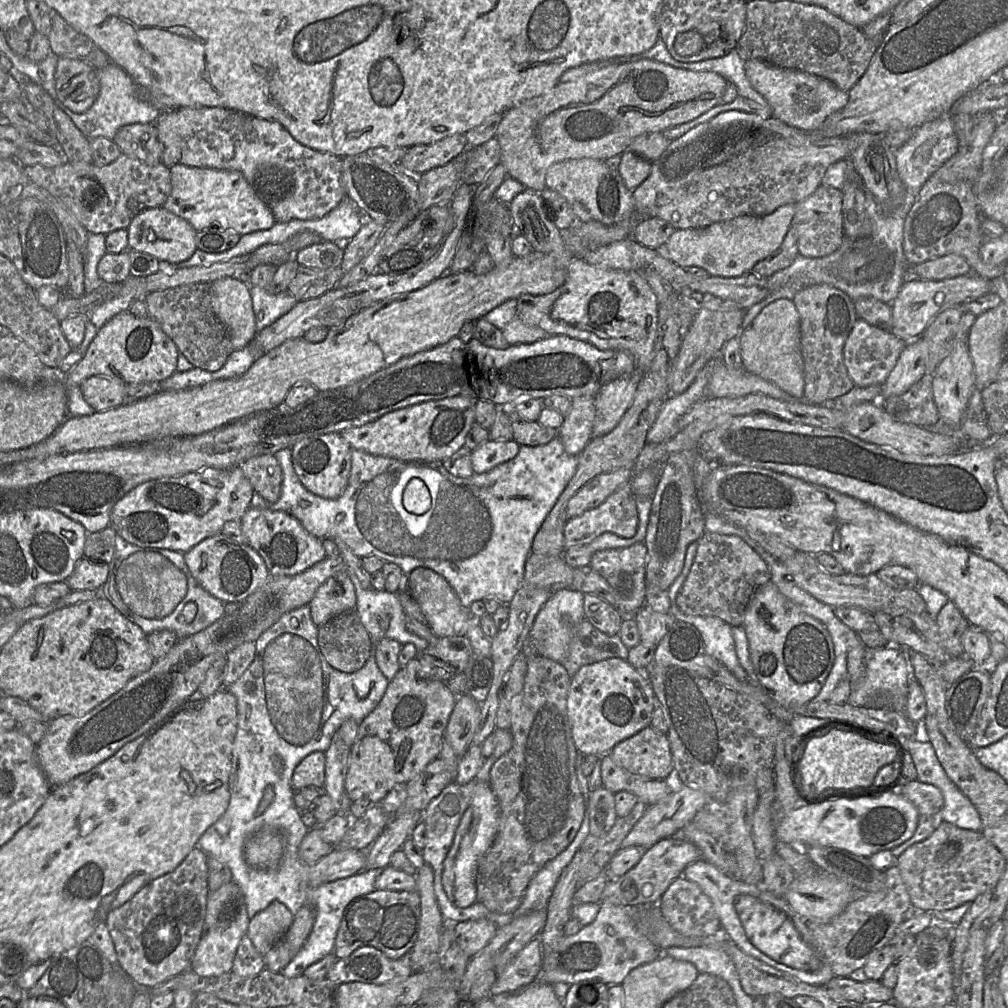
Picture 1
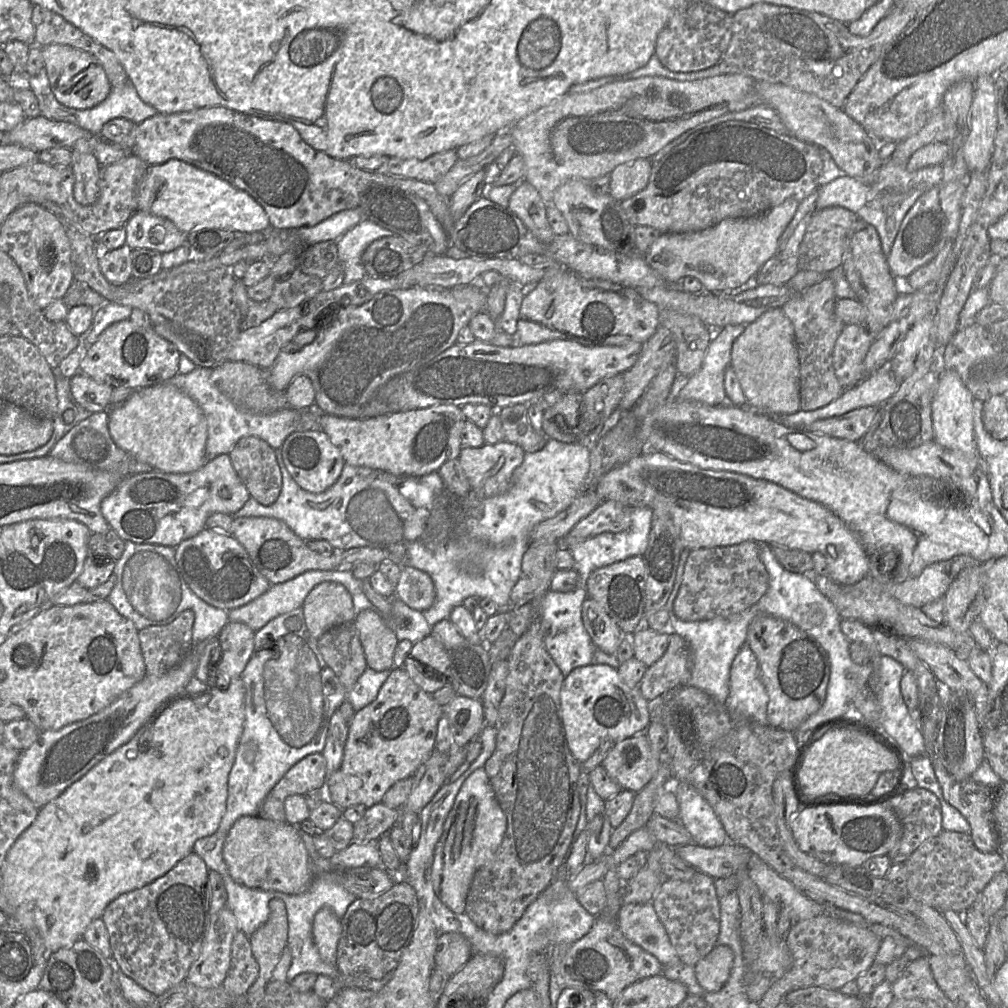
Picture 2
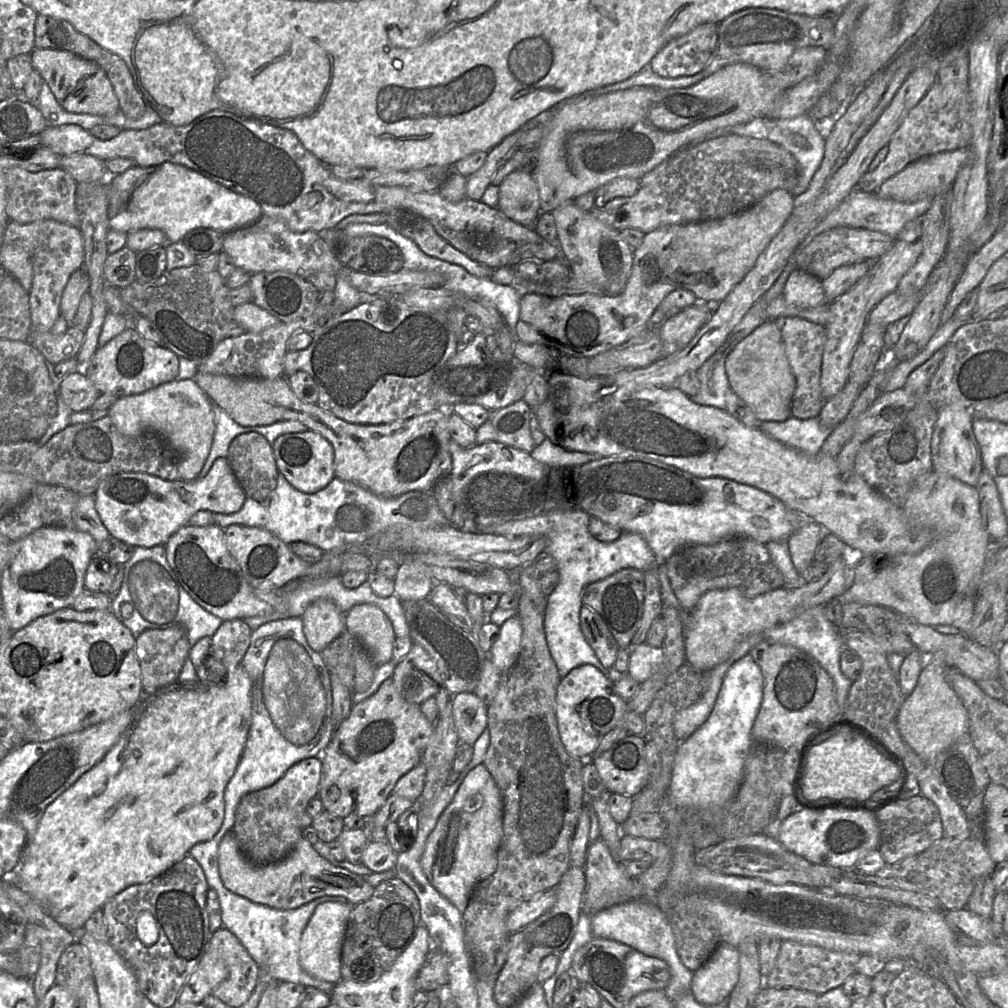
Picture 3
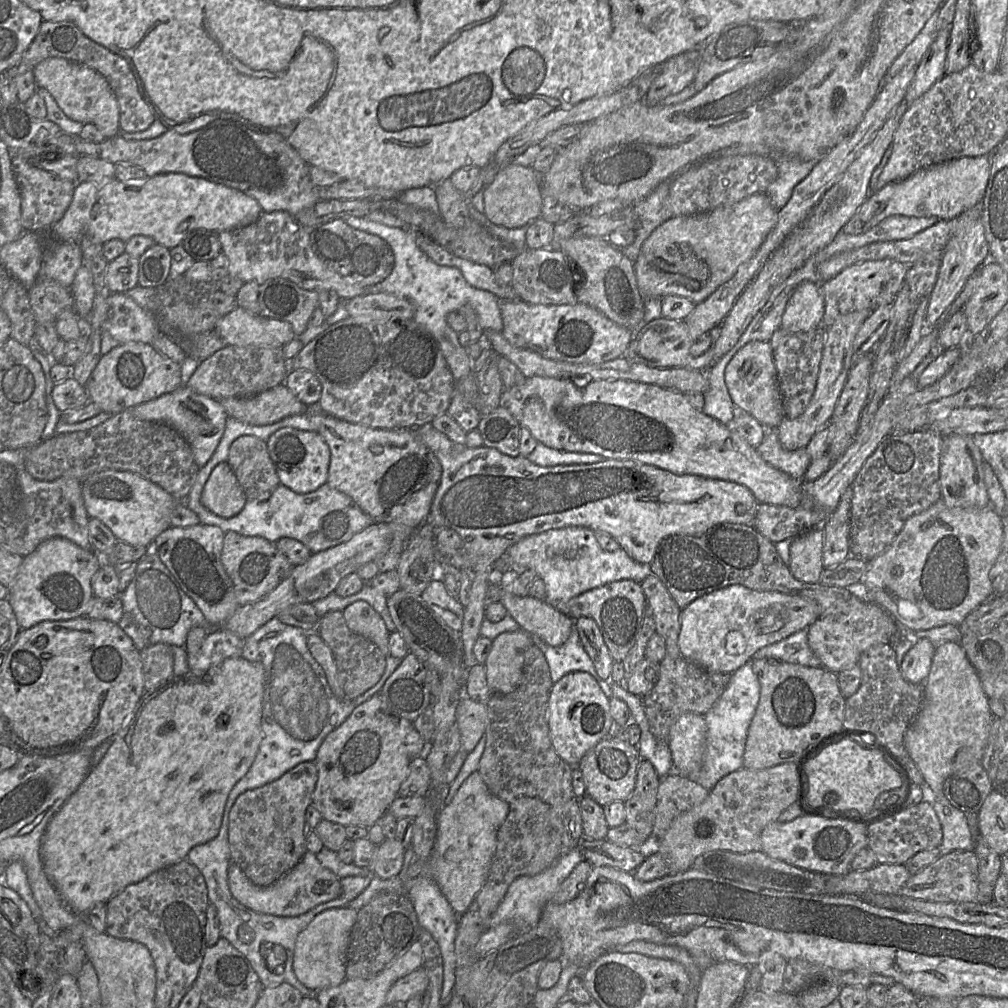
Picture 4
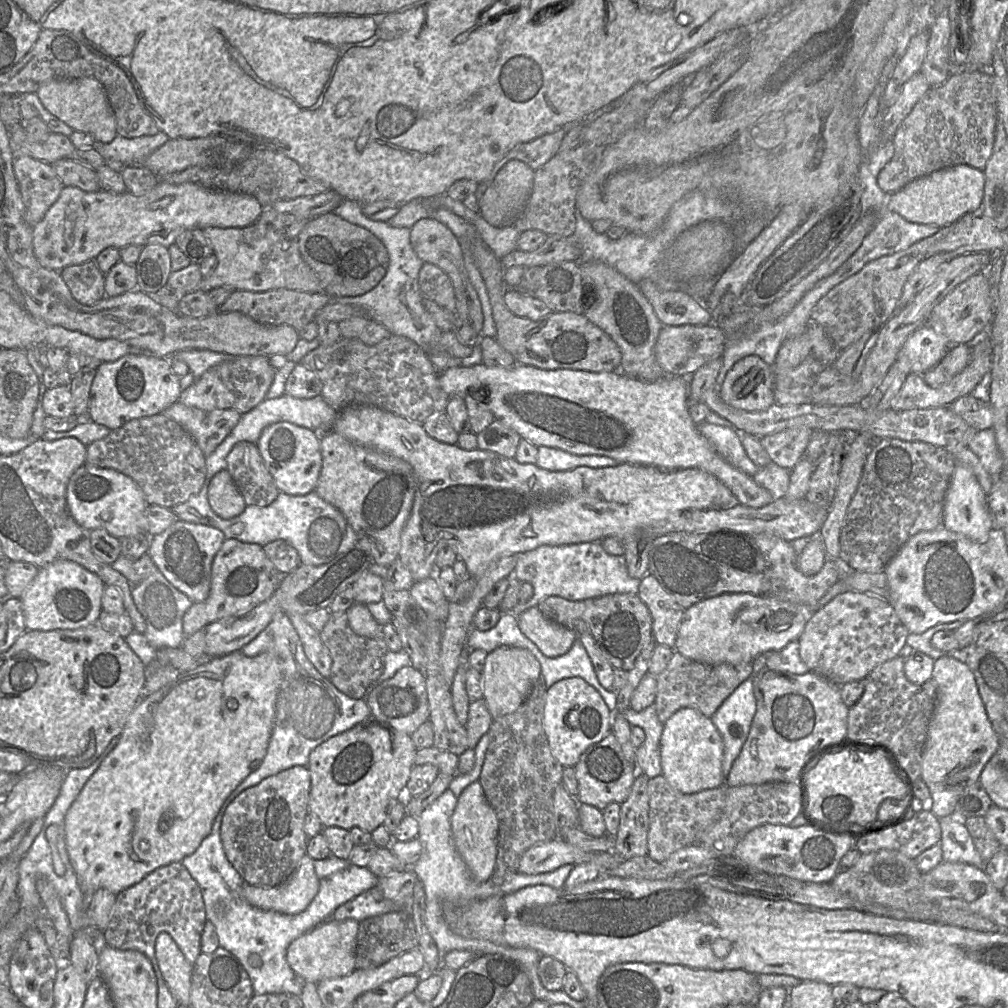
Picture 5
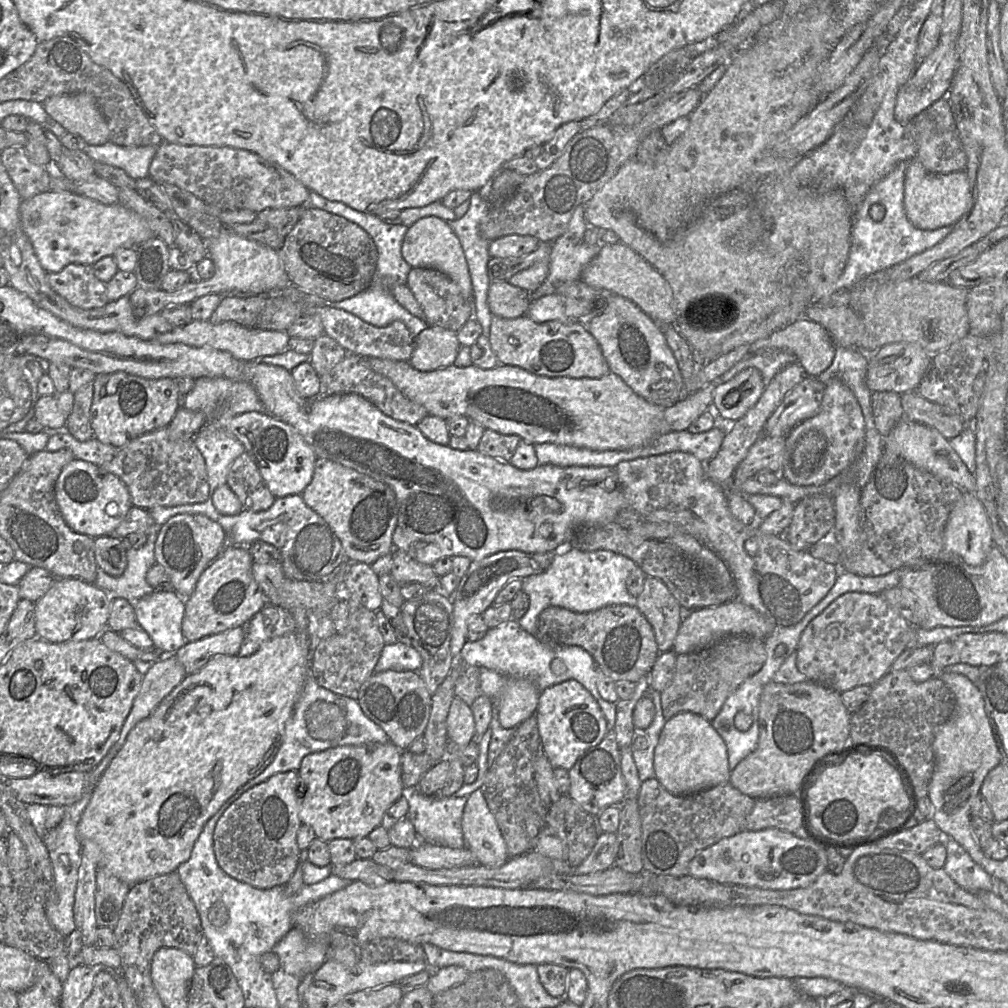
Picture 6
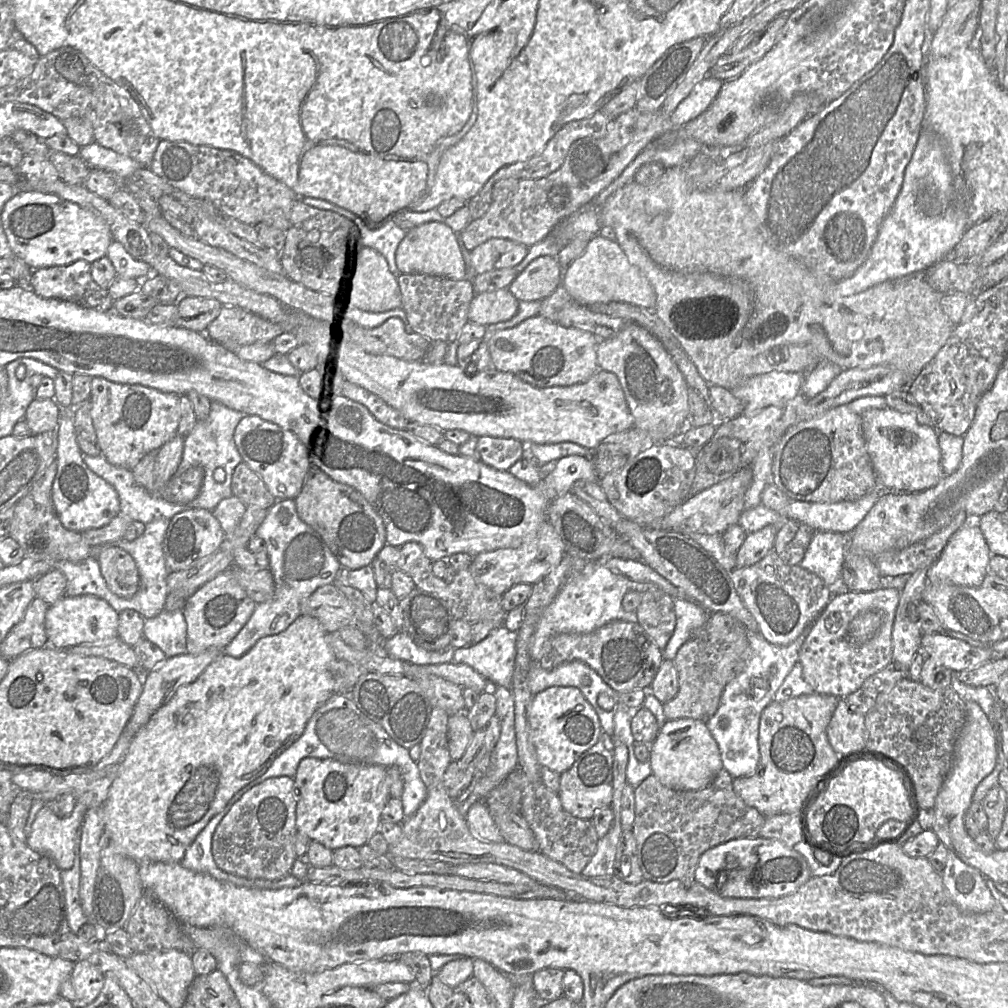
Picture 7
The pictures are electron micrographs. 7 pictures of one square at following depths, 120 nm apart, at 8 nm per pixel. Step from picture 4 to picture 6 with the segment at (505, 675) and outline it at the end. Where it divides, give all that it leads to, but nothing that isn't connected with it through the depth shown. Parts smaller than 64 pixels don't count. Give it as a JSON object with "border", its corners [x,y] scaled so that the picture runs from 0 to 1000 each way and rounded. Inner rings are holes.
{"border":[[[476,663],[475,684],[487,695],[492,694],[500,723],[512,722],[530,708],[537,687],[527,674],[497,670],[483,663]]]}

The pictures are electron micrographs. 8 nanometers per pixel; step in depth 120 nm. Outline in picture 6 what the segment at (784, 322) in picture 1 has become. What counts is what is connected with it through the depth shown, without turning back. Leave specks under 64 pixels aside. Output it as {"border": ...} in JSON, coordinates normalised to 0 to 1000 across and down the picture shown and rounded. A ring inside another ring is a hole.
{"border":[[[739,365],[722,379],[708,382],[705,401],[714,415],[729,419],[751,400],[758,386],[754,369]]]}

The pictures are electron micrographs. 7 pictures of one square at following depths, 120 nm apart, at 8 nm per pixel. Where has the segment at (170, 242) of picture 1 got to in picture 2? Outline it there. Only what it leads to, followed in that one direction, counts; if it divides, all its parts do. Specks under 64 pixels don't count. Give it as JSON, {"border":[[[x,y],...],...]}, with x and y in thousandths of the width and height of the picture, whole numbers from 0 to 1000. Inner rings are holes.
{"border":[[[135,209],[124,222],[125,242],[130,247],[145,246],[170,250],[186,239],[186,232],[162,215]]]}

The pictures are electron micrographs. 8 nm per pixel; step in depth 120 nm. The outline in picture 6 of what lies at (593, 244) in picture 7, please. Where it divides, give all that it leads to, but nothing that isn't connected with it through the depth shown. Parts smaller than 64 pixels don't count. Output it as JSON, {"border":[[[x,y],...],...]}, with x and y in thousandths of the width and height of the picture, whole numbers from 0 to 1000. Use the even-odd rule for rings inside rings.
{"border":[[[615,239],[598,242],[592,254],[577,268],[575,278],[586,286],[601,288],[627,299],[652,320],[670,320],[668,291],[664,282],[640,257]]]}

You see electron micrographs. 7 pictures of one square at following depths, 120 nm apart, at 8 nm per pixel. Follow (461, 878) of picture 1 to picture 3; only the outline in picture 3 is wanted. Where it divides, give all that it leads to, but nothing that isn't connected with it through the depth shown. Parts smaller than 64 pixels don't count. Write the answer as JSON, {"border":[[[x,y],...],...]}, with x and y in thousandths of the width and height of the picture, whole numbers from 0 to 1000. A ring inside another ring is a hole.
{"border":[[[475,758],[460,772],[424,832],[417,854],[419,863],[431,881],[457,906],[470,880],[492,863],[498,813],[497,787],[482,761]]]}

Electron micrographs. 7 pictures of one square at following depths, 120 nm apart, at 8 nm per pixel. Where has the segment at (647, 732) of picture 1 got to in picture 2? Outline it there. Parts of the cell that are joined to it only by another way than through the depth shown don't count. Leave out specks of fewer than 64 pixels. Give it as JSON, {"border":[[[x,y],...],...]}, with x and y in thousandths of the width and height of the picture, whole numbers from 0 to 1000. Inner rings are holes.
{"border":[[[639,726],[610,737],[596,759],[617,784],[632,787],[647,773],[655,756]]]}

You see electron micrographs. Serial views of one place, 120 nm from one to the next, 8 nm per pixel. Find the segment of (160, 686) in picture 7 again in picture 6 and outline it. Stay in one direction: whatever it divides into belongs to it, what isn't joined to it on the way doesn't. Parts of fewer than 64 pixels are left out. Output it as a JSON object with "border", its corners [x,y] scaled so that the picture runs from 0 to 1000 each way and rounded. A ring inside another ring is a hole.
{"border":[[[237,621],[192,637],[186,637],[174,647],[174,651],[188,670],[196,666],[212,652],[235,650],[242,631],[243,622]]]}

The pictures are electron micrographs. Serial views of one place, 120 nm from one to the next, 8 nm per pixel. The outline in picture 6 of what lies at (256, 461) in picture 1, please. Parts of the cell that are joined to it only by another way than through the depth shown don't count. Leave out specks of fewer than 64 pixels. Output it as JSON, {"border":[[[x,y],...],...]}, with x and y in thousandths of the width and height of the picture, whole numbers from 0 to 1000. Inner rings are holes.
{"border":[[[245,449],[235,453],[226,468],[225,480],[238,496],[242,506],[263,507],[274,493],[268,488],[252,455]]]}

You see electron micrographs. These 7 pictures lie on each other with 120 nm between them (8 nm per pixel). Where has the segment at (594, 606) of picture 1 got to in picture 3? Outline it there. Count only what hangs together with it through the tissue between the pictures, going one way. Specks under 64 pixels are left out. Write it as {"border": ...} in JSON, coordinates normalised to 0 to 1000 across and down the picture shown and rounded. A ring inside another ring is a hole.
{"border":[[[577,600],[574,606],[574,618],[582,639],[586,642],[595,658],[602,664],[608,662],[614,642],[598,613],[584,602]]]}

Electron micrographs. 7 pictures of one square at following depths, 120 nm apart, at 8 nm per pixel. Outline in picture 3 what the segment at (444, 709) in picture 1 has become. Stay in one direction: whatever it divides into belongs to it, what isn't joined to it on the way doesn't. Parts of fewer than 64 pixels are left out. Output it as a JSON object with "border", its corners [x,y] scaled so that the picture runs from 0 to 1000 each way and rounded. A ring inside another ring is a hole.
{"border":[[[385,673],[380,676],[375,685],[369,690],[355,698],[350,698],[346,710],[334,720],[329,733],[318,748],[319,765],[316,787],[314,790],[319,795],[320,803],[327,808],[339,813],[347,808],[352,808],[359,812],[366,812],[370,810],[381,799],[384,792],[389,788],[390,782],[394,775],[418,756],[420,745],[425,739],[430,725],[431,718],[422,712],[417,704],[417,699],[405,697],[394,686],[389,673]]]}

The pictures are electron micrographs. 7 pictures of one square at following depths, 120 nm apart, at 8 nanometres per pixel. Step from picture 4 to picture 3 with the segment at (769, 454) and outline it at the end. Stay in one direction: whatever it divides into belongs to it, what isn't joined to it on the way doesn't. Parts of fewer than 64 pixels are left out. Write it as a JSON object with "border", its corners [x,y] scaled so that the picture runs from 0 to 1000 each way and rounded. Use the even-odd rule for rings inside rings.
{"border":[[[783,414],[776,419],[755,419],[755,427],[765,435],[802,451],[813,449],[815,439],[825,426],[817,425],[812,414],[791,416]]]}

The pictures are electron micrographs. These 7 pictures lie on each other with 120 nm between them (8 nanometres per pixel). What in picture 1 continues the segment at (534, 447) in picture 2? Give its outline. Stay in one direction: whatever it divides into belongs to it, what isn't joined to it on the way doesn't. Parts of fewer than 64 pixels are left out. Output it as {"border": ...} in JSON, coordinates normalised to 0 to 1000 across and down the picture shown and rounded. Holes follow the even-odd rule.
{"border":[[[512,407],[506,408],[504,414],[509,427],[509,437],[515,441],[540,441],[554,432],[553,426],[539,423],[534,418],[524,418]]]}

